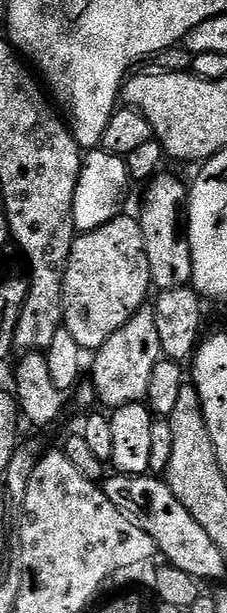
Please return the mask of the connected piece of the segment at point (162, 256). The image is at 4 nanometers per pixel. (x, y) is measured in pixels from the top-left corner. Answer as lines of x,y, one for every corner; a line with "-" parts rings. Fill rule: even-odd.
158,172
157,176
148,182
146,189
149,190
145,193
145,202
141,205
141,213
139,212
143,247
147,251
147,263
153,280
152,288
157,291
189,285
193,279
187,232
189,191
186,182
183,183
179,178
165,172

